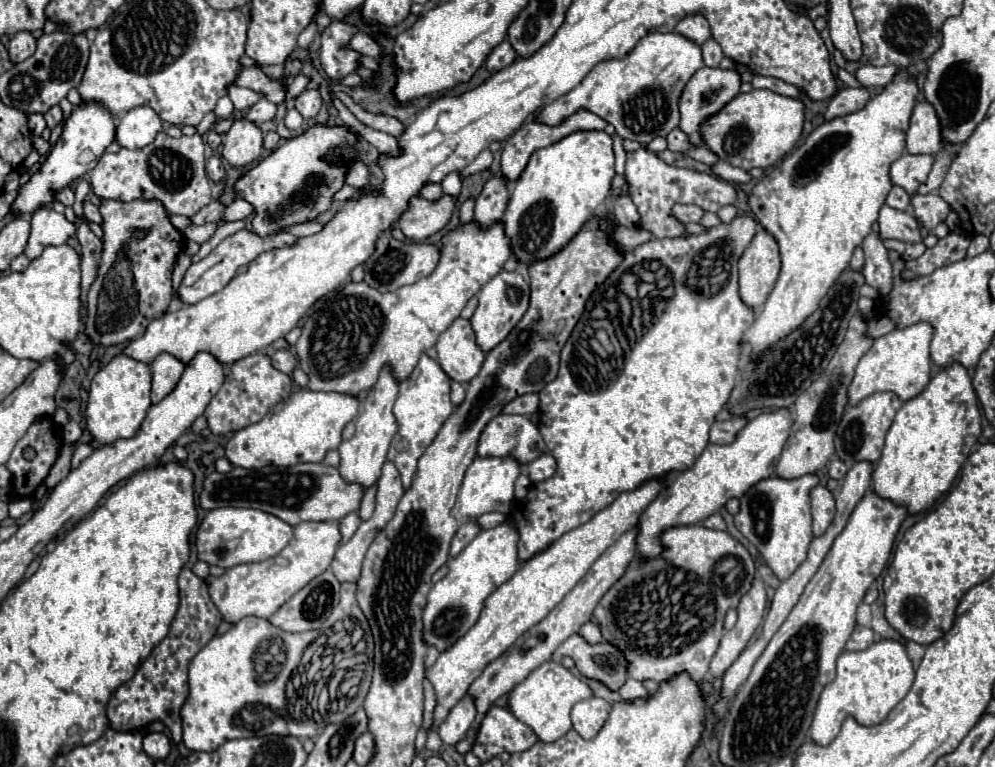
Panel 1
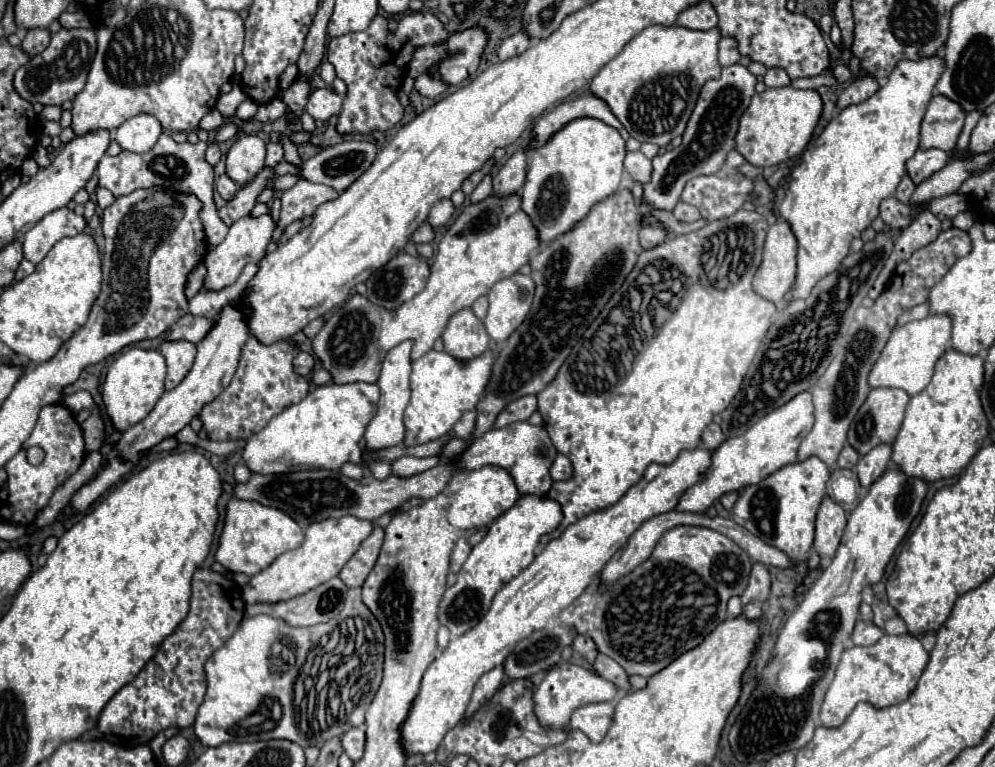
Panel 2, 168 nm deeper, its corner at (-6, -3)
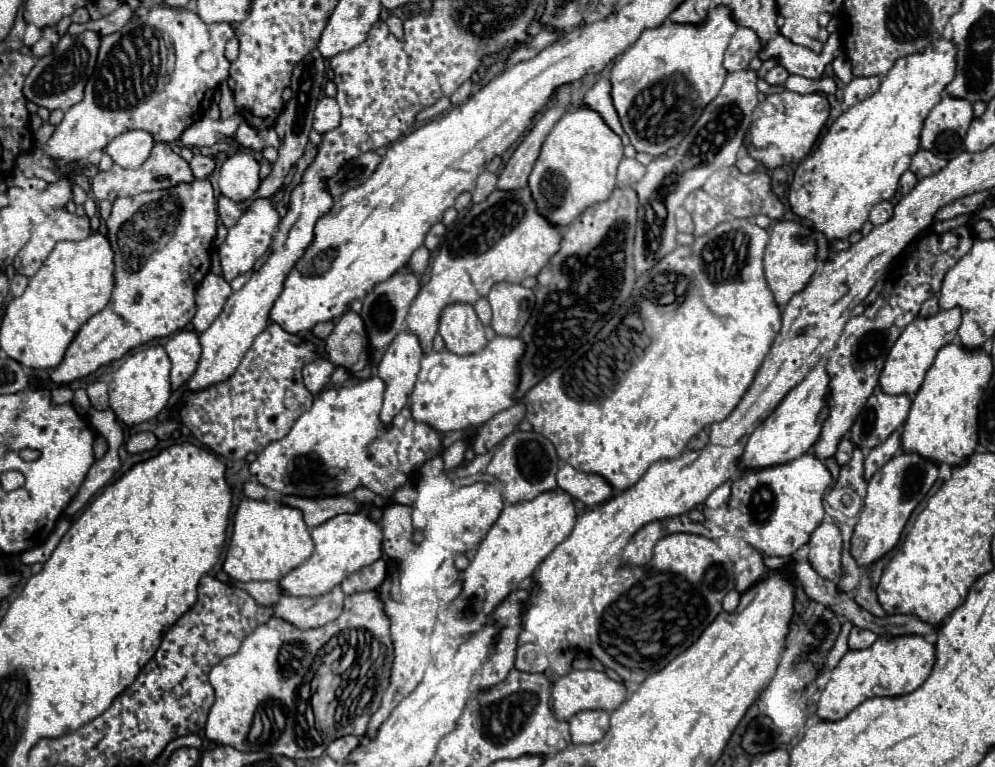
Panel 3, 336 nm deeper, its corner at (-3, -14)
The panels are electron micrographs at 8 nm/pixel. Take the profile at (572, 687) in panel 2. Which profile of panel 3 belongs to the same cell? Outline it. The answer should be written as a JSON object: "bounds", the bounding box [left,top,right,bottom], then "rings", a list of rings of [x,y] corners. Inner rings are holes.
{"bounds":[551,671,627,721],"rings":[[[569,671],[563,677],[557,677],[553,683],[553,691],[551,691],[551,701],[553,701],[553,709],[557,719],[567,721],[571,719],[575,713],[579,711],[587,711],[587,709],[603,709],[603,711],[613,711],[617,709],[627,697],[627,687],[625,683],[613,681],[609,679],[603,671]]]}

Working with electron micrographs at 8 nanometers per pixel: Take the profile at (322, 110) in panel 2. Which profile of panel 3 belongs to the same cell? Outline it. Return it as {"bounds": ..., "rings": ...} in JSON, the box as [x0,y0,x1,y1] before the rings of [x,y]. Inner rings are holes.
{"bounds":[313,97,341,135],"rings":[[[323,97],[315,109],[315,123],[313,123],[313,129],[319,131],[321,135],[335,129],[341,121],[341,111],[339,111],[339,105],[333,97]]]}

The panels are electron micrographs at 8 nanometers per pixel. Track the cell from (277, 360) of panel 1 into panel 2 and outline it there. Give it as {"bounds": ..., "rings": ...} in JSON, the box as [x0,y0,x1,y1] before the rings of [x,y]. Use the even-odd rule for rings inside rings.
{"bounds":[292,352,314,376],"rings":[[[300,352],[292,364],[294,364],[294,372],[296,374],[308,376],[312,372],[312,368],[314,368],[314,358],[308,352]]]}

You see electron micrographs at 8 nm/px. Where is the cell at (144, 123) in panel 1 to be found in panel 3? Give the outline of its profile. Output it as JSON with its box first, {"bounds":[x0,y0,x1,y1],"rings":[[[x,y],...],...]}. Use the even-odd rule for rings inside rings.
{"bounds":[105,131,155,169],"rings":[[[125,131],[105,147],[105,153],[113,163],[125,169],[137,169],[149,157],[153,145],[155,141],[147,131]]]}

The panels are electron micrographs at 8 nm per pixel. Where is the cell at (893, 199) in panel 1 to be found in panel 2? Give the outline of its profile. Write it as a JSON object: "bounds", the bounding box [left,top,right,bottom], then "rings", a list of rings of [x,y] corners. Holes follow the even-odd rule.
{"bounds":[896,176,916,206],"rings":[[[904,176],[902,178],[902,182],[898,184],[898,188],[896,188],[896,198],[902,202],[902,204],[908,204],[910,206],[910,200],[912,200],[912,192],[916,190],[916,186],[914,186],[914,182],[908,178],[908,176]]]}

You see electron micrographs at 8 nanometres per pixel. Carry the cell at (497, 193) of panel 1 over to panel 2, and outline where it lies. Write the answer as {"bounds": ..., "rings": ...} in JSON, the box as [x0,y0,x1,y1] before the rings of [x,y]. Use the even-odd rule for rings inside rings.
{"bounds":[492,150,526,196],"rings":[[[520,150],[508,158],[508,162],[494,174],[492,196],[512,196],[516,194],[526,180],[526,152]]]}

